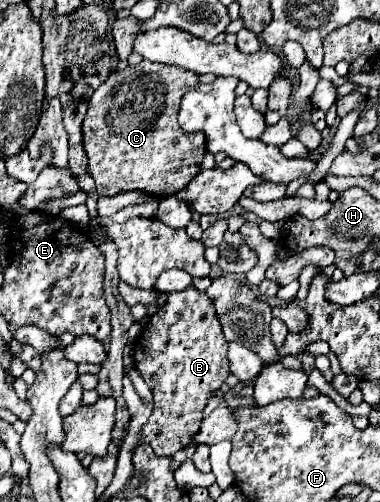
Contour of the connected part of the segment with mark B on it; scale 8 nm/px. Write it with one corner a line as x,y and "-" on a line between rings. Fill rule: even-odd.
194,286
182,292
170,292
166,306
158,310
150,318
146,328
140,332
140,336
134,342
134,366
154,394
154,410
148,422
142,426
142,442
150,444
156,454
172,456
174,452
192,444
200,428
202,410
210,394
218,390
224,384
226,376
230,374
226,350
228,350
228,342
224,340
218,316
212,308
212,300
206,292
200,292

